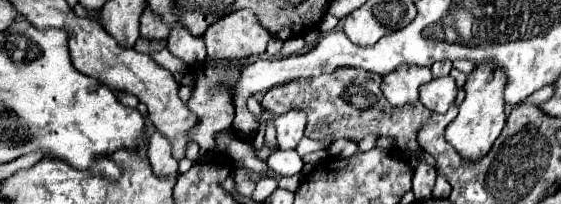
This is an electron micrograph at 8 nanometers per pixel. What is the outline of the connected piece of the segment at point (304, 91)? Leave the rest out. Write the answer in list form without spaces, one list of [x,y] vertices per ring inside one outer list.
[[[336,69],[330,75],[320,75],[308,81],[290,81],[270,89],[262,97],[262,107],[276,115],[284,115],[290,109],[304,111],[308,119],[304,135],[308,139],[336,141],[340,137],[348,137],[358,143],[366,135],[374,133],[378,137],[388,135],[396,139],[396,147],[402,151],[418,151],[420,145],[416,141],[416,131],[424,121],[428,121],[432,111],[424,107],[424,115],[414,115],[414,105],[390,105],[380,91],[380,83],[382,75],[368,73],[364,69]]]

